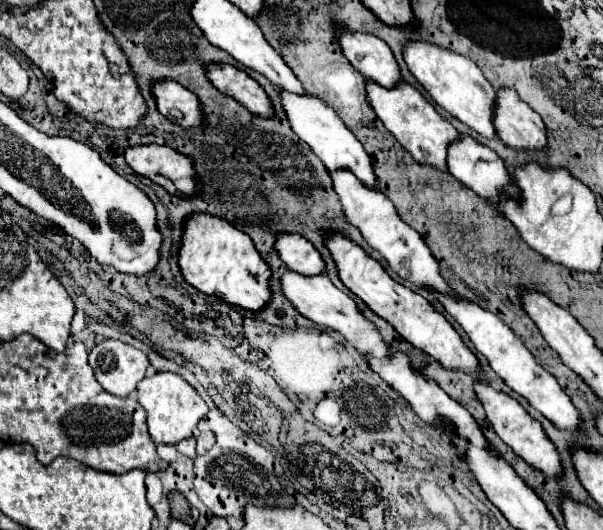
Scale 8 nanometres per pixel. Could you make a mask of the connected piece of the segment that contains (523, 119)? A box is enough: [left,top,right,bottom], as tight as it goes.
[493,89,547,149]

